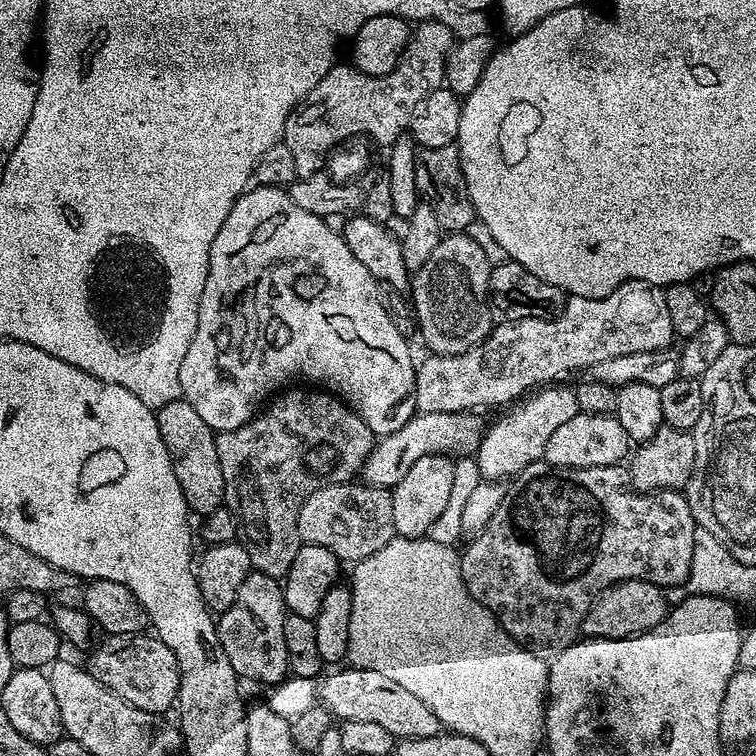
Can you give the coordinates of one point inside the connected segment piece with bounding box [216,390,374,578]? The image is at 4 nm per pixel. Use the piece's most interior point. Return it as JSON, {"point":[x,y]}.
{"point":[305,440]}

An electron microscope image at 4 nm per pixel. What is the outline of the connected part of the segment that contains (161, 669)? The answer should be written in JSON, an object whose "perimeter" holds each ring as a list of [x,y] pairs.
{"perimeter":[[[152,634],[103,637],[104,641],[86,661],[88,673],[102,686],[106,686],[118,698],[157,714],[167,713],[167,708],[177,703],[180,695],[180,667],[174,658],[174,650]]]}

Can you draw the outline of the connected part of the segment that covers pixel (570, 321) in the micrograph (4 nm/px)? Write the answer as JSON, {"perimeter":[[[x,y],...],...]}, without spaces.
{"perimeter":[[[627,280],[618,290],[614,290],[606,298],[591,300],[590,298],[571,297],[565,303],[562,314],[555,320],[539,320],[538,318],[526,318],[525,320],[509,320],[500,322],[493,327],[492,333],[478,346],[471,348],[469,352],[454,354],[453,356],[437,356],[435,354],[425,355],[424,361],[419,361],[416,369],[416,410],[417,412],[462,412],[465,410],[484,410],[480,408],[492,408],[495,404],[511,405],[519,401],[529,390],[537,386],[548,386],[553,383],[555,376],[564,376],[567,372],[576,372],[579,368],[591,369],[598,362],[606,362],[606,358],[618,358],[618,354],[638,354],[642,350],[665,350],[668,344],[674,340],[674,333],[670,326],[670,310],[666,307],[666,294],[664,288],[658,284],[642,282],[641,280]]]}

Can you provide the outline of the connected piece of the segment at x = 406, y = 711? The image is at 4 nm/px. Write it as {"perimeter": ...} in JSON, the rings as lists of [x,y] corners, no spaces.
{"perimeter":[[[351,666],[341,667],[333,676],[325,675],[318,686],[318,704],[332,713],[337,721],[343,722],[374,722],[390,734],[397,741],[417,740],[418,738],[434,738],[441,735],[442,725],[438,714],[421,702],[410,690],[398,686],[391,678],[378,674],[378,670],[366,670]]]}

